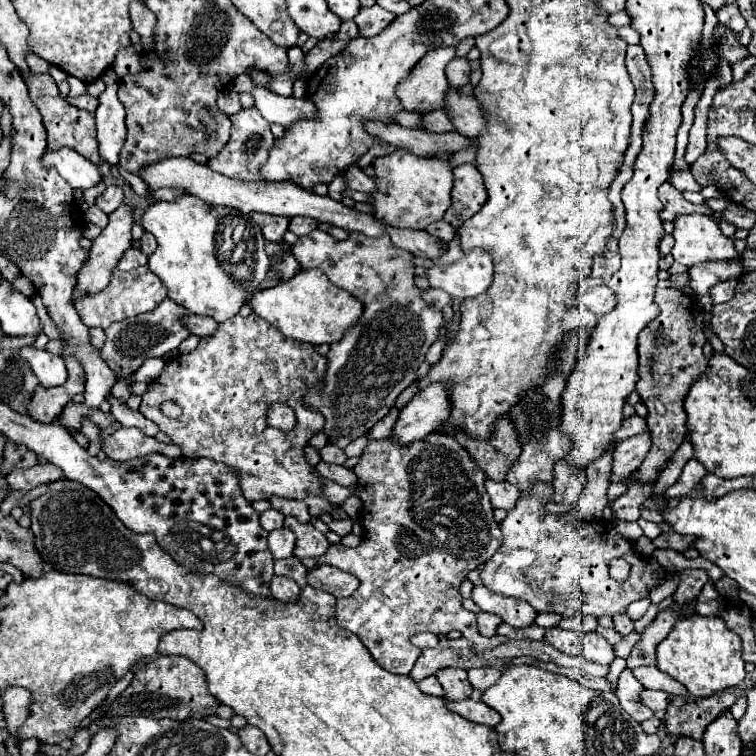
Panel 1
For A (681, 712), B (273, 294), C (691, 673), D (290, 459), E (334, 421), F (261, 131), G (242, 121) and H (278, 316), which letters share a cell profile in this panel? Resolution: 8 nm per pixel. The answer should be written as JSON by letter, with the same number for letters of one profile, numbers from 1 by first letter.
{"A":1,"B":2,"C":3,"D":4,"E":5,"F":6,"G":6,"H":2}

